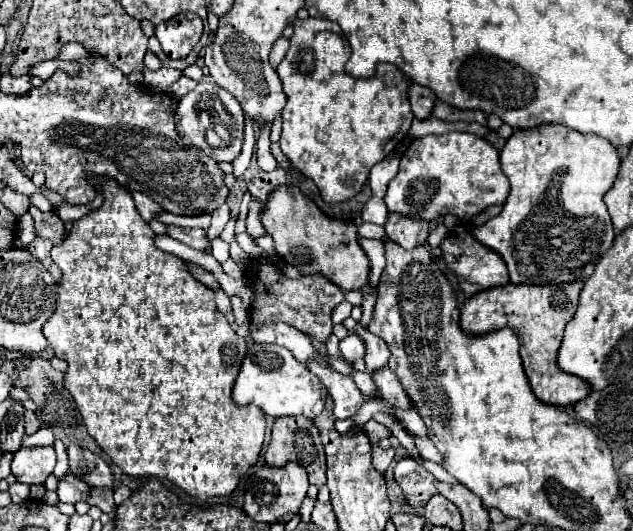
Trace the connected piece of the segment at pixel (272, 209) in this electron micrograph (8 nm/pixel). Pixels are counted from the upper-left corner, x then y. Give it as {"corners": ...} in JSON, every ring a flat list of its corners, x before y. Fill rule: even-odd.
{"corners":[[296,184,276,186,262,210,262,226,274,240,274,250,300,274,322,274,338,288,360,290,368,282,370,264,358,244,358,232,352,222,328,218,306,198]]}

